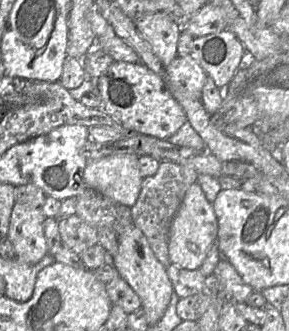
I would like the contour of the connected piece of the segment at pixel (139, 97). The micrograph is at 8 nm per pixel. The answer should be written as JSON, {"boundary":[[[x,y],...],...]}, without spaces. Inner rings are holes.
{"boundary":[[[114,61],[102,75],[92,80],[92,92],[100,97],[98,109],[117,120],[129,132],[166,140],[187,122],[184,109],[164,81],[142,62]]]}

